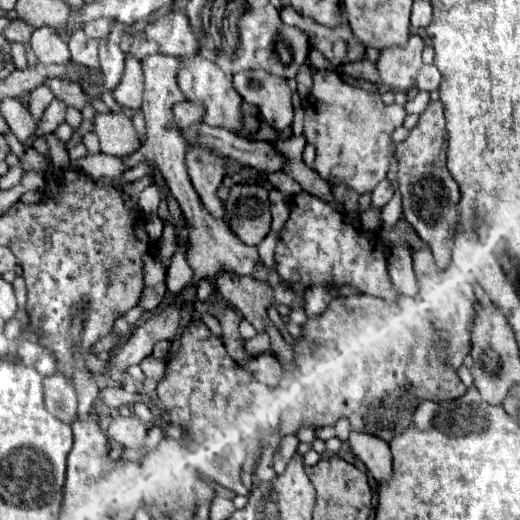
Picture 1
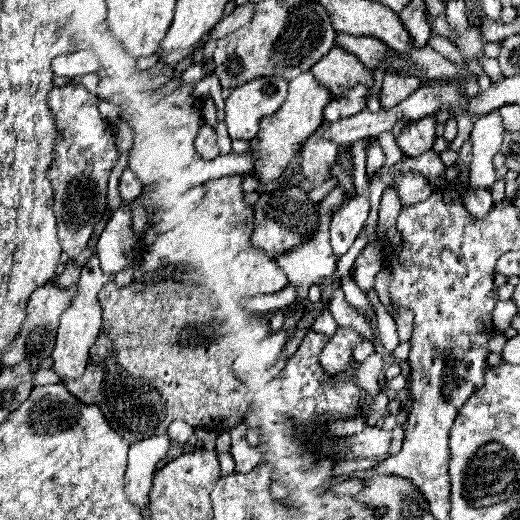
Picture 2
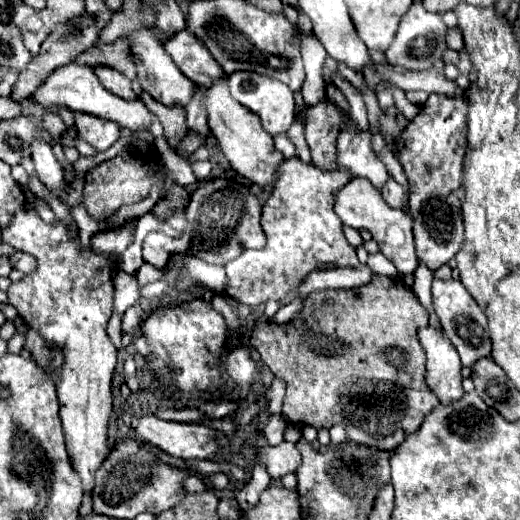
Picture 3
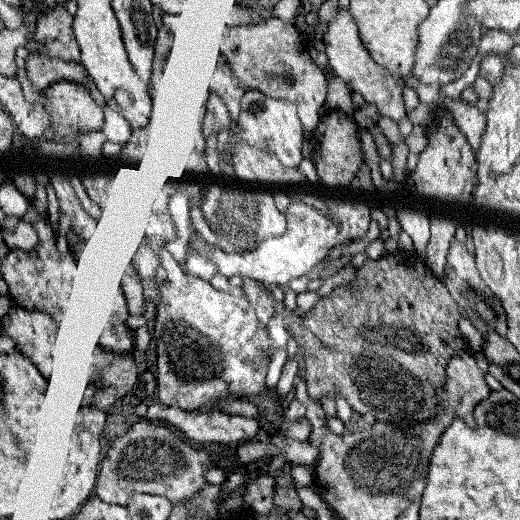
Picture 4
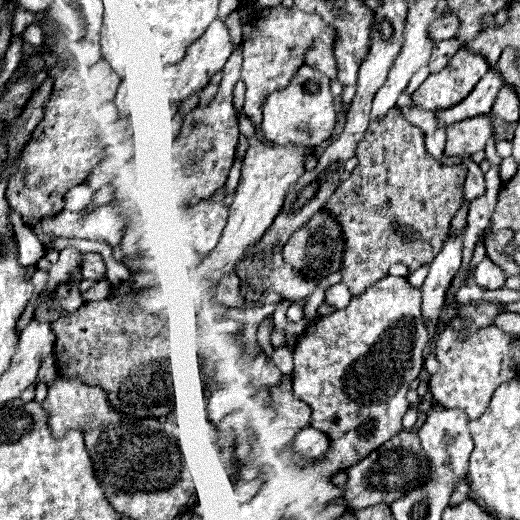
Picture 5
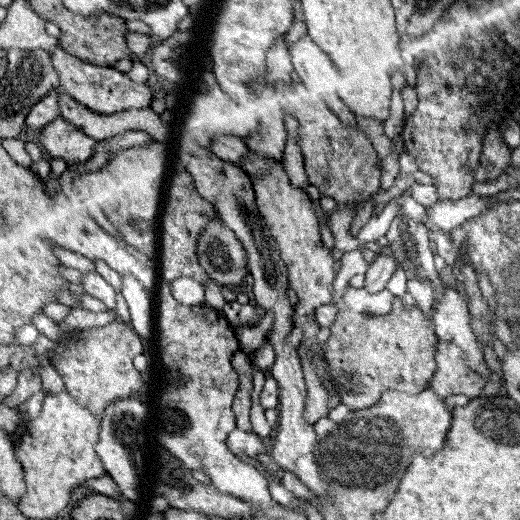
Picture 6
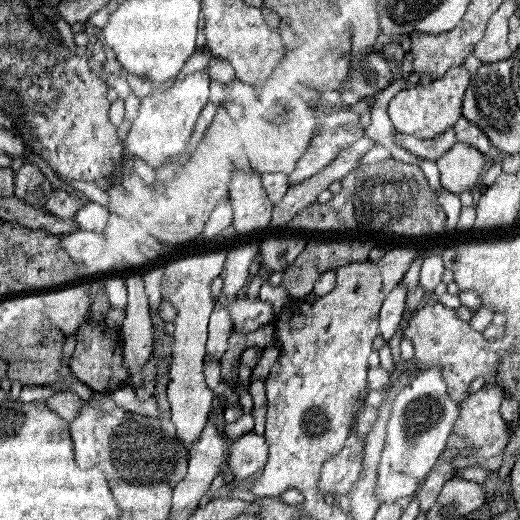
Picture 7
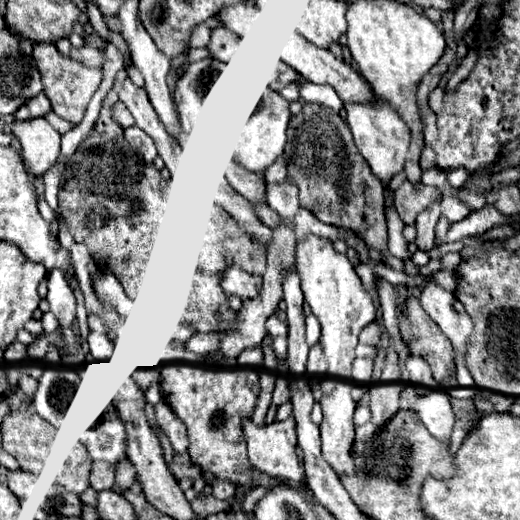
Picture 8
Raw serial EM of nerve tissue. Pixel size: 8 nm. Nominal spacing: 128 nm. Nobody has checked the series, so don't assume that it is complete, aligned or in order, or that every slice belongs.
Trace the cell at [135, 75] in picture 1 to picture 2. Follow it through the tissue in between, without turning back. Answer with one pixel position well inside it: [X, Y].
[394, 87]

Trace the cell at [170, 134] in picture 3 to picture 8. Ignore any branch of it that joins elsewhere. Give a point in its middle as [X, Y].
[134, 222]

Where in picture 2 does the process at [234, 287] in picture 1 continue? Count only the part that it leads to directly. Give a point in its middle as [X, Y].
[163, 353]

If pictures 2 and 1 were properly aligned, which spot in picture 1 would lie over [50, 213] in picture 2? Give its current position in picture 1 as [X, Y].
[462, 225]

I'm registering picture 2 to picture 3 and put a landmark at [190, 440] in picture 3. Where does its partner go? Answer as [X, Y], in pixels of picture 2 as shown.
[332, 447]

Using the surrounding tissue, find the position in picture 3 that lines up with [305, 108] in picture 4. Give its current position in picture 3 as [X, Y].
[292, 88]

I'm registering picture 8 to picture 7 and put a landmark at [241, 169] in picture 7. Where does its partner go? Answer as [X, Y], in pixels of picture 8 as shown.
[292, 158]

